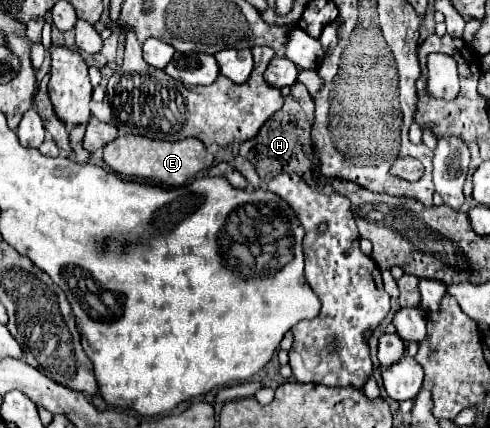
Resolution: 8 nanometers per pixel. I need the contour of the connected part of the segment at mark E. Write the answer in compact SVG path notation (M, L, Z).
M120 135L104 147L104 161L112 171L124 177L150 179L166 187L180 187L194 179L198 173L206 171L212 165L214 155L210 155L204 143L200 143L200 139L196 137L170 143L170 141L148 141L140 135Z

